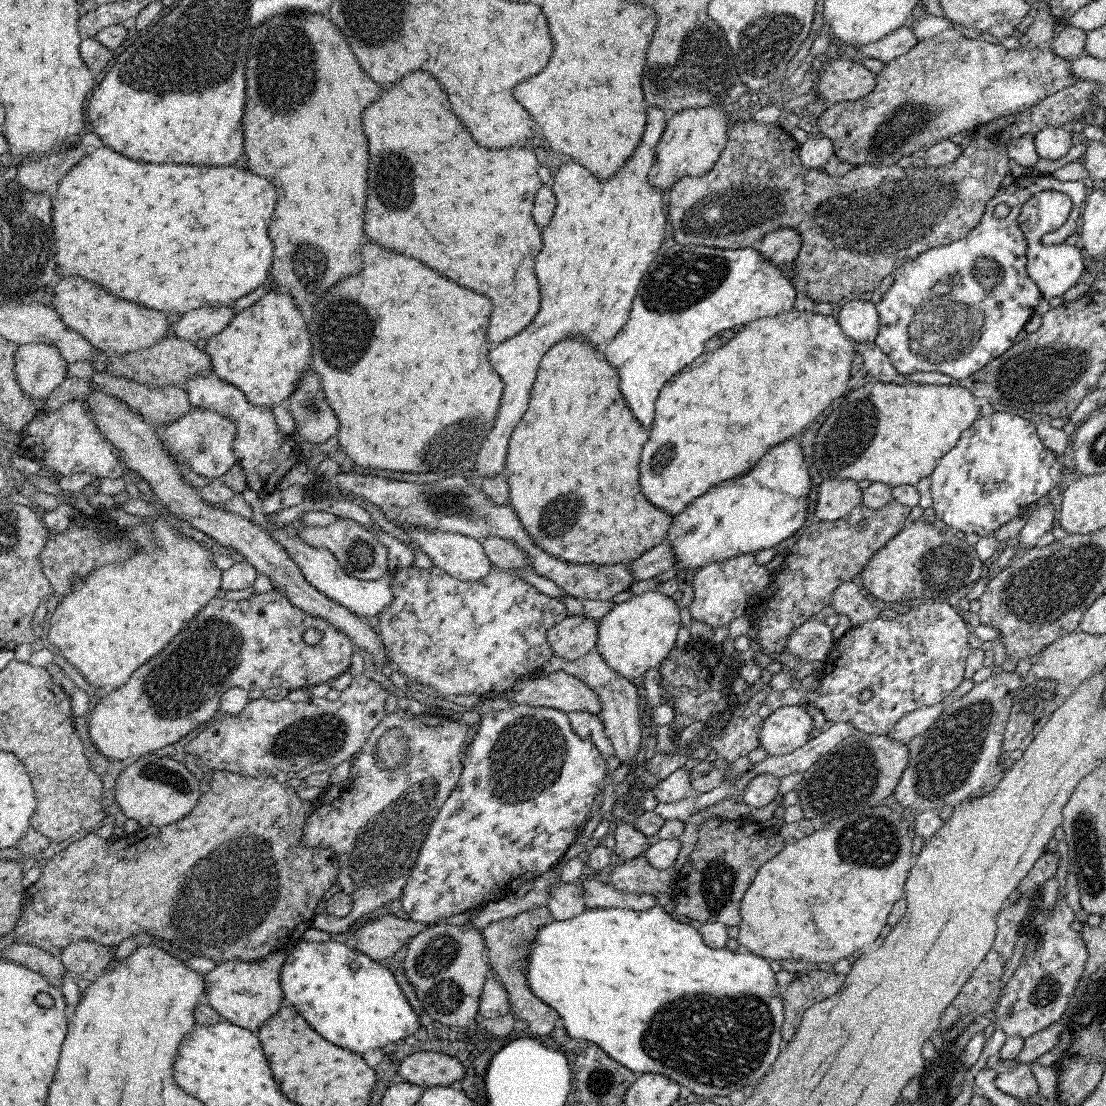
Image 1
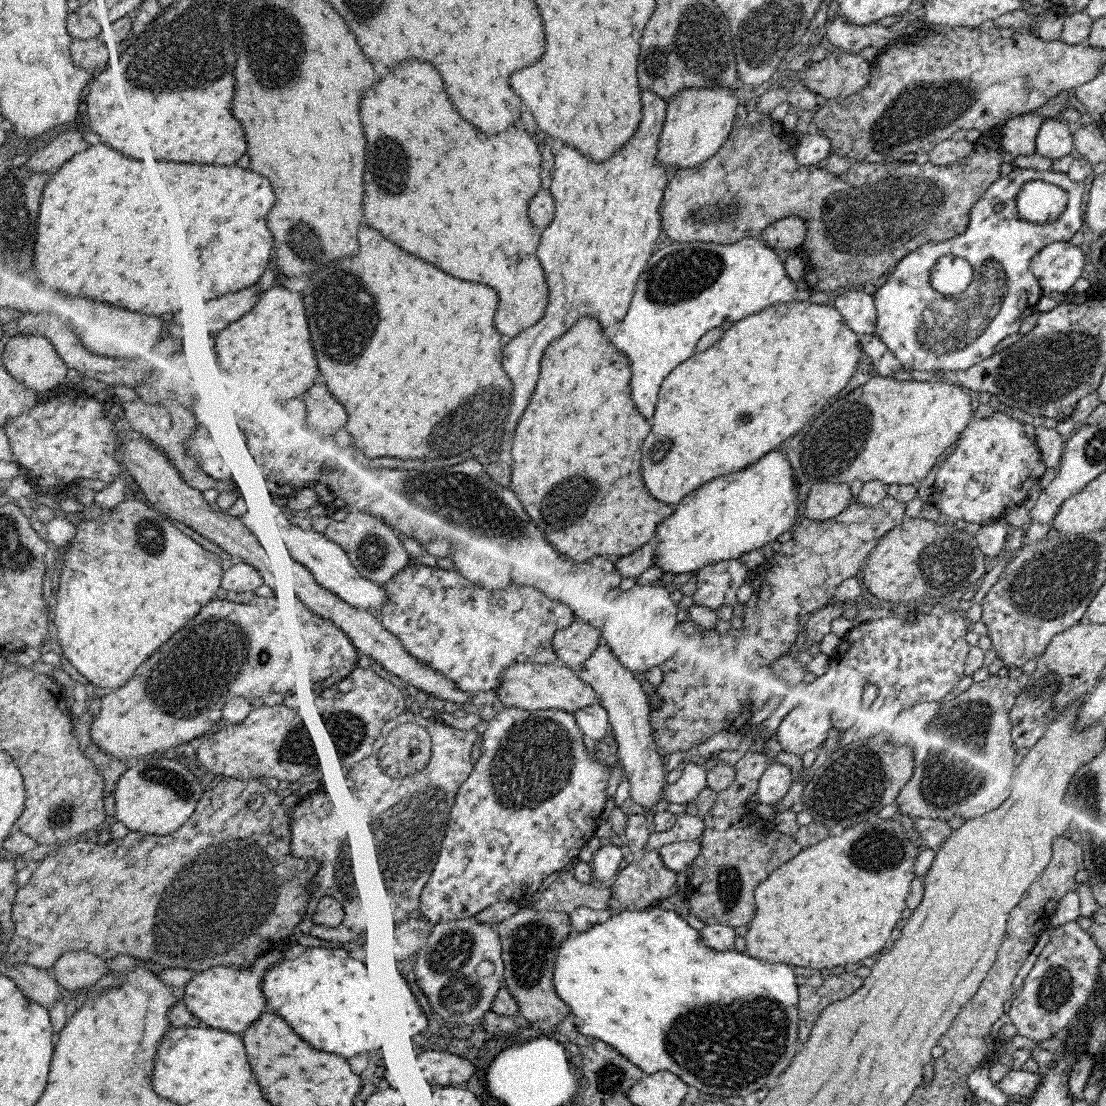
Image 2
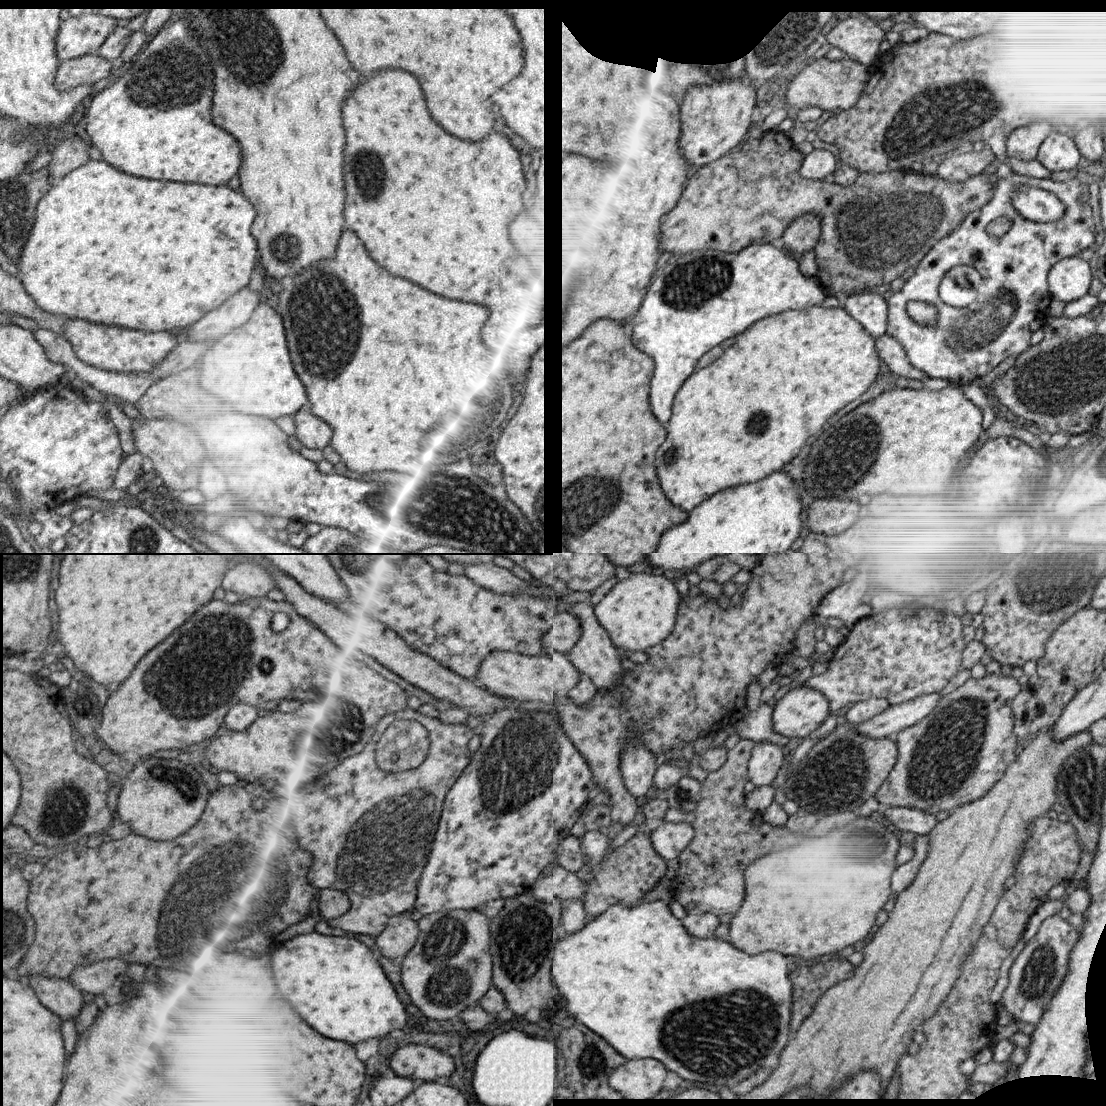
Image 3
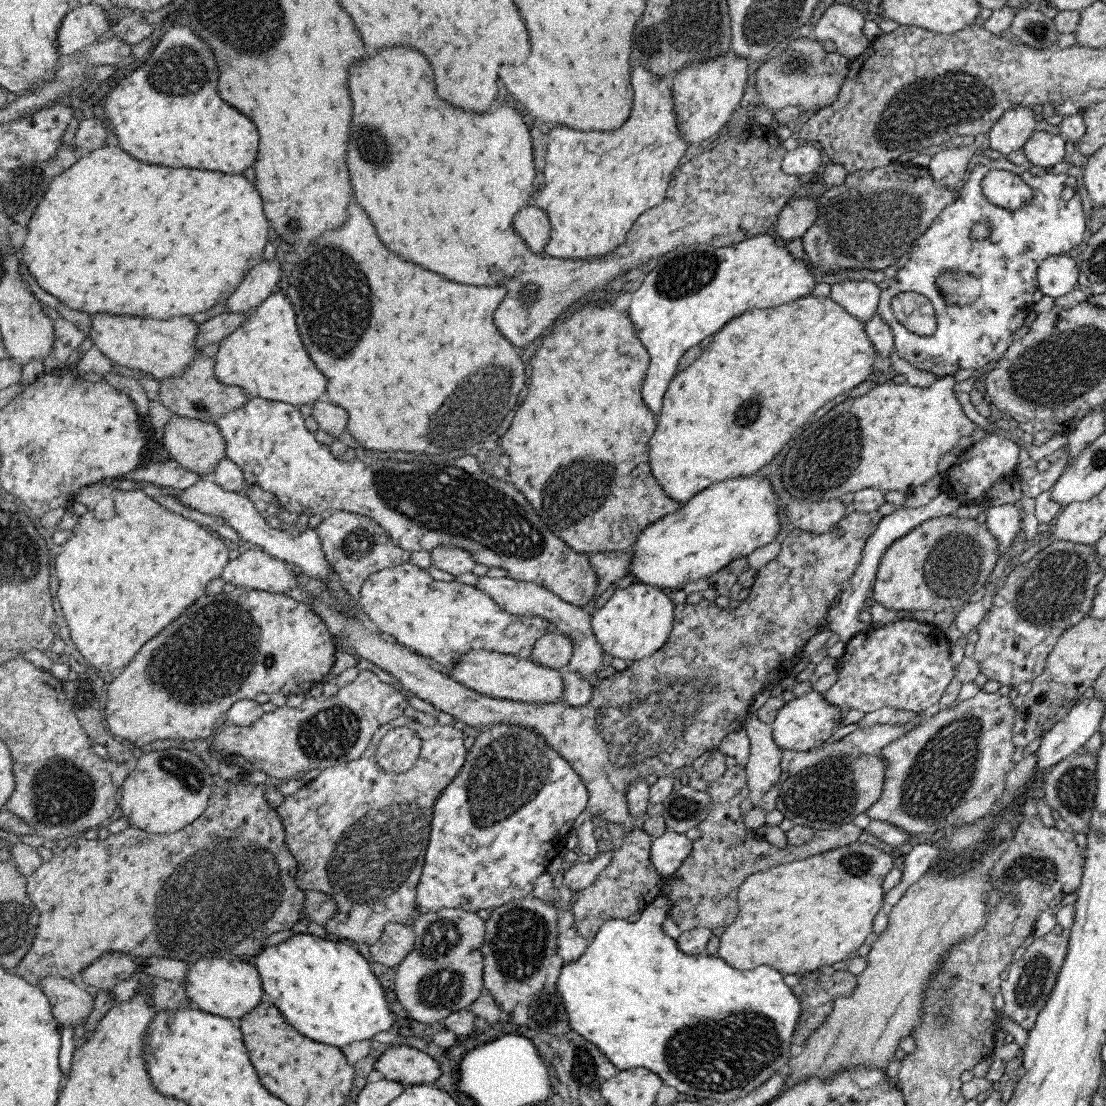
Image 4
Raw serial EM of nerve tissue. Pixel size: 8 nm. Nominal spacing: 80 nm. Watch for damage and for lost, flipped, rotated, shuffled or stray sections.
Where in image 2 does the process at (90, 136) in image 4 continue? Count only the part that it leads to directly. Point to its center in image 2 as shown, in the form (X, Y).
(68, 144)

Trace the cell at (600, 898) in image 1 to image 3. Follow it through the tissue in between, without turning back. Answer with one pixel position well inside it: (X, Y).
(554, 881)

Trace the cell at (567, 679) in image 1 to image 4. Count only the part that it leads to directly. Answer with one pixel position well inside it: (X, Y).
(496, 674)

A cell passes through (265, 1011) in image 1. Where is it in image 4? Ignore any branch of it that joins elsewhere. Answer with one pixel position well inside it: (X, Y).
(231, 988)

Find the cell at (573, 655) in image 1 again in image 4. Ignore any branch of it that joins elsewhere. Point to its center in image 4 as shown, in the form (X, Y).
(555, 651)

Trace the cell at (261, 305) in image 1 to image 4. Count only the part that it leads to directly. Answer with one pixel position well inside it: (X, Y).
(266, 357)

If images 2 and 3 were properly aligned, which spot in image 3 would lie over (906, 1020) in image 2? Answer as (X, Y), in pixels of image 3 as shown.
(894, 1007)

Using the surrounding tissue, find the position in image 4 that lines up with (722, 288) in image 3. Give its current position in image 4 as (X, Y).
(710, 282)

